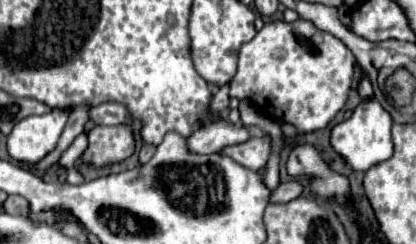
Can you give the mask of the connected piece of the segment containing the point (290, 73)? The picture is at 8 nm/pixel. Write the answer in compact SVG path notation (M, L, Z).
M301 17L293 23L269 21L257 31L257 35L249 43L241 47L237 73L229 81L229 97L249 99L261 113L281 123L291 123L299 133L311 133L323 129L345 105L353 85L353 67L355 67L355 57L345 47L345 43L317 29L311 21Z

